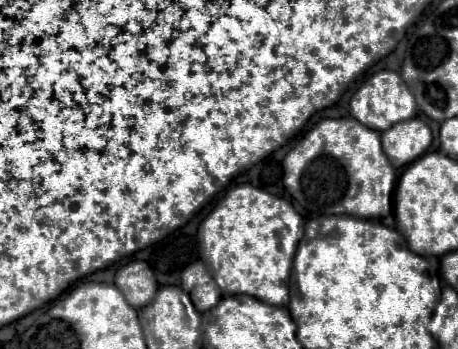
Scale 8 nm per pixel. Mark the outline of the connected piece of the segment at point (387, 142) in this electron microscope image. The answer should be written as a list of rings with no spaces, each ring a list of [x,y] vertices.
[[[419,118],[397,122],[381,132],[381,146],[393,168],[401,168],[419,158],[431,146],[431,140],[429,126]]]

